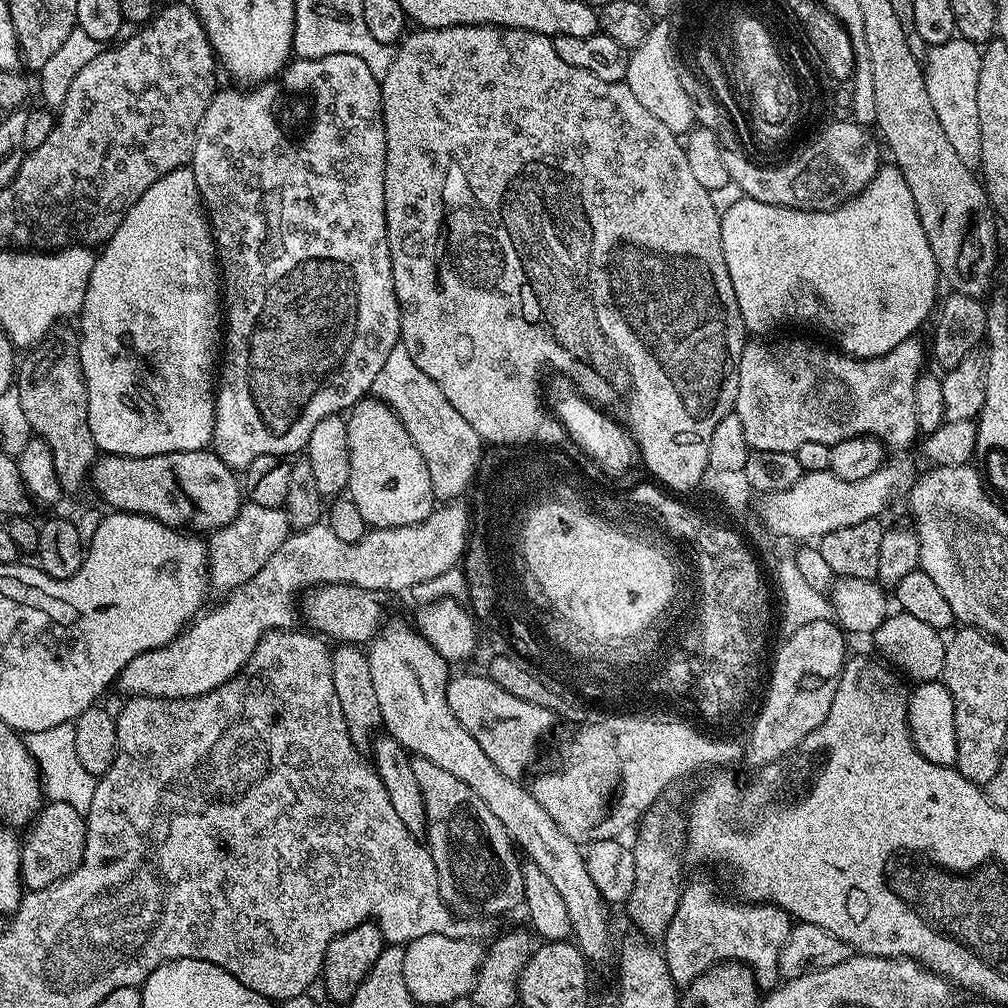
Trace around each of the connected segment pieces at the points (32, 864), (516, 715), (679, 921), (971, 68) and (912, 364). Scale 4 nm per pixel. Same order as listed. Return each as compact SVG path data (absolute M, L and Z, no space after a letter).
M53 800L41 807L36 819L24 834L20 846L20 879L24 881L25 889L28 890L49 888L51 884L64 880L82 862L82 854L86 850L86 816L85 813L74 810L74 806L66 802Z
M487 674L453 675L448 682L446 698L450 702L450 710L454 710L454 718L458 718L474 742L482 746L486 758L490 758L490 762L494 762L494 766L498 766L498 770L502 770L502 774L511 780L520 780L523 772L531 766L540 736L547 734L554 714L542 706L534 706L534 702L522 702L522 698L506 694L506 690L502 690L502 686L498 686Z
M696 880L681 891L678 910L674 910L674 918L662 937L664 961L677 986L687 986L716 964L736 960L751 968L761 989L776 987L780 976L780 951L788 941L794 921L776 904L735 899L719 900L715 890L704 880Z
M953 38L927 49L928 57L923 57L926 94L934 105L934 114L942 126L942 134L950 141L950 146L962 158L962 166L979 169L982 158L982 130L978 130L978 70L981 49L969 40Z
M913 338L898 342L894 350L878 358L857 360L835 347L823 348L812 340L776 340L773 344L745 343L738 370L735 411L742 418L746 442L752 450L795 452L802 442L837 444L855 436L875 436L885 449L908 448L918 440L914 414L914 386L925 371L926 348Z

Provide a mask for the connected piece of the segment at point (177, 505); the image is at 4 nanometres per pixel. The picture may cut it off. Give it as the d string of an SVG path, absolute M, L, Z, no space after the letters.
M171 452L153 456L101 455L92 465L93 488L117 512L149 516L168 528L179 529L196 512L200 528L215 530L229 524L242 503L242 484L237 473L226 466L215 452Z

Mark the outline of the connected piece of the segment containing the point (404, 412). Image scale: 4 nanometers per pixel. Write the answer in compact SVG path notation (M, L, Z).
M398 343L394 350L390 350L390 358L386 358L382 370L378 370L378 378L374 378L371 395L391 406L406 426L414 446L418 446L418 454L426 458L433 493L467 493L473 487L482 455L480 436L470 422L466 422L466 418L446 402L446 394L438 390L433 380L426 378L426 374L414 366L414 358L410 358L410 350L406 350L404 344Z

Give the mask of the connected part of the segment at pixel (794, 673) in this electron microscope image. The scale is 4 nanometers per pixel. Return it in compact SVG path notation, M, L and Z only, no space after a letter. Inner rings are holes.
M816 620L798 625L787 633L788 641L777 650L780 661L775 665L776 677L773 690L756 713L752 724L752 737L746 740L746 760L752 766L769 764L794 751L830 714L830 702L834 702L834 690L846 663L844 656L845 633L832 620Z

